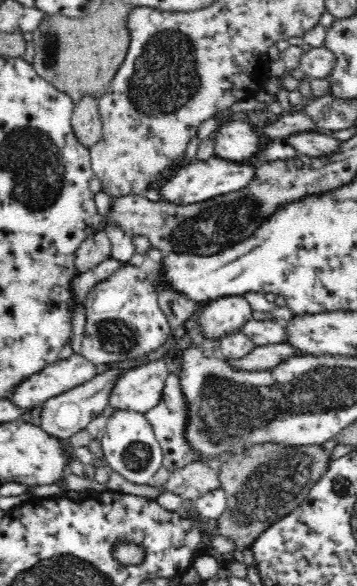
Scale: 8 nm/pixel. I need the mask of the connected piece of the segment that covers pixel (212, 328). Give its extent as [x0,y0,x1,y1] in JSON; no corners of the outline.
[193,297,252,340]

